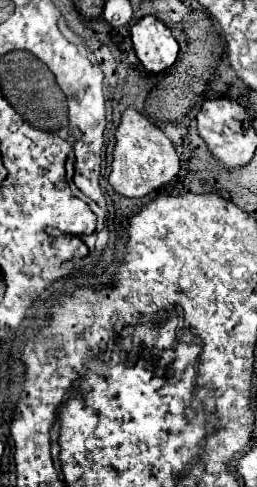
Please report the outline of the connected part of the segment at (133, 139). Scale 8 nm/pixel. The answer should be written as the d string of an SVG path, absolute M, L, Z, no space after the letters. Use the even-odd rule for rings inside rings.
M128 106L122 114L120 126L116 130L116 146L112 156L114 158L112 158L110 186L118 194L128 198L142 198L150 192L156 192L158 188L168 184L180 170L180 160L176 156L170 138L132 106Z

